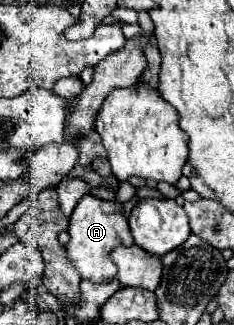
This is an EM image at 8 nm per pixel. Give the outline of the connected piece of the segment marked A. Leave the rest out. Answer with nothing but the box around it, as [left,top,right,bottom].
[65,195,133,283]

